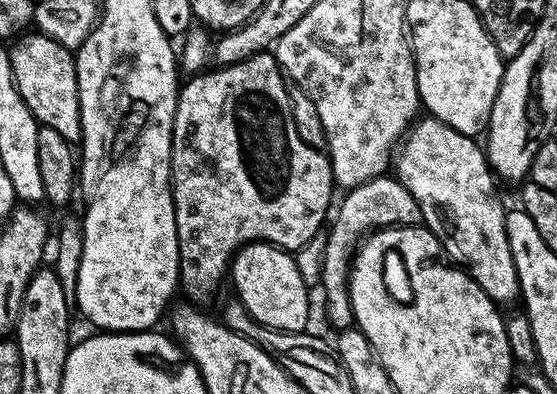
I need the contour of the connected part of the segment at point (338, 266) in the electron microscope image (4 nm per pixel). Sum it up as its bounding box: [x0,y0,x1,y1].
[323,174,423,330]

